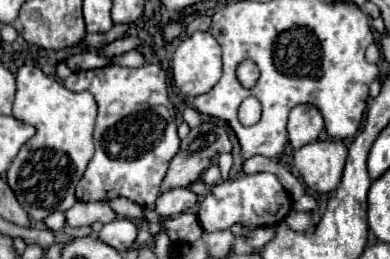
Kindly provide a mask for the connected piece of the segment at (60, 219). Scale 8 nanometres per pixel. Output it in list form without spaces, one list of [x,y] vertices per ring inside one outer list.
[[[53,212],[53,214],[49,214],[47,218],[45,218],[45,224],[47,224],[47,228],[51,228],[53,232],[57,232],[57,230],[63,230],[63,226],[65,226],[65,212]]]

